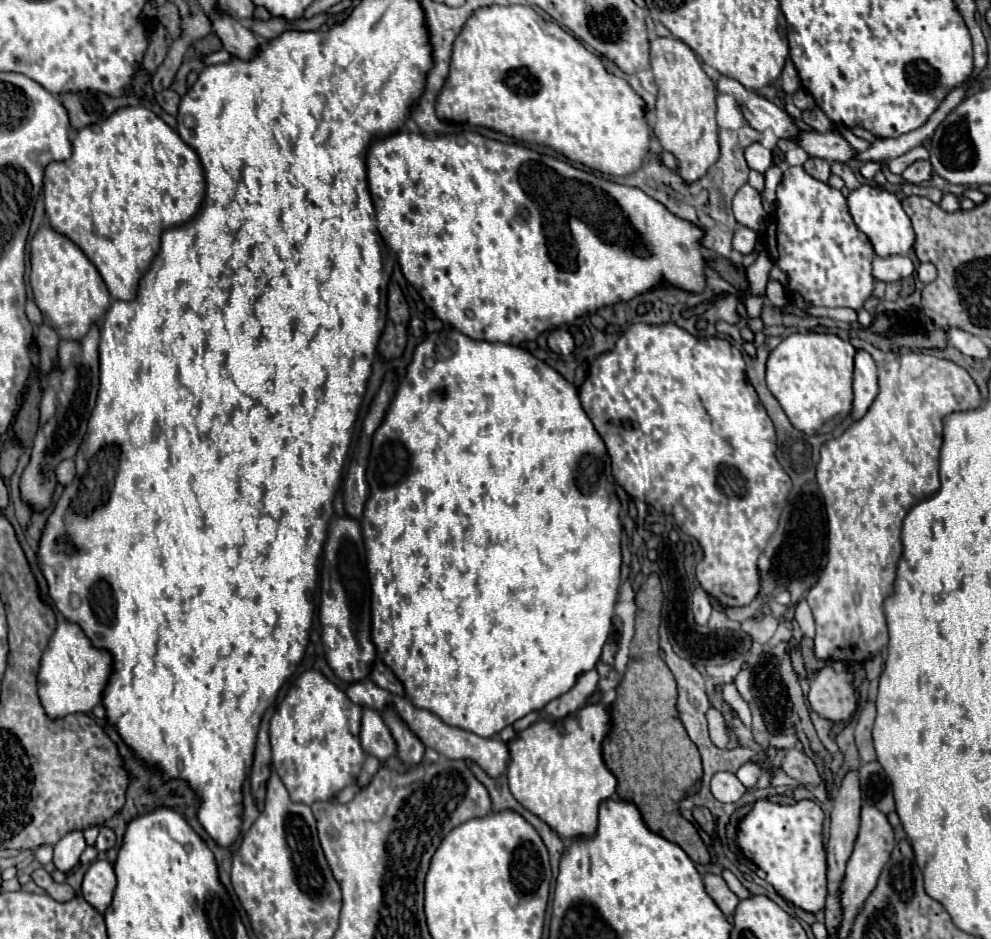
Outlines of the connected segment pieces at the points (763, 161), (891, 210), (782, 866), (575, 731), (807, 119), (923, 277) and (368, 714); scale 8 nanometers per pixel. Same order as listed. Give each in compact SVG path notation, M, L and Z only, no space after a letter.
M753 142L747 150L745 150L745 160L749 164L751 170L755 172L765 172L771 166L771 150L763 148L759 142Z
M863 184L861 188L853 190L847 196L847 206L849 206L849 214L855 222L855 226L871 240L877 256L893 256L893 254L905 256L911 250L911 246L915 242L915 232L911 228L909 216L901 208L901 202L895 194L891 194L879 186Z
M759 800L741 820L737 842L743 854L767 874L767 882L789 902L805 912L819 912L827 896L827 864L823 848L823 810L813 800L775 804Z
M589 702L583 708L567 714L561 720L537 720L529 728L517 732L513 740L507 742L509 766L507 778L513 796L541 820L545 820L561 838L593 836L597 830L597 810L599 804L615 794L617 780L603 762L603 740L611 730L611 712L601 702Z
M803 112L801 120L817 132L829 132L831 130L831 122L823 112Z
M919 264L917 266L917 278L923 282L923 284L929 284L937 278L937 270L933 264Z
M369 708L363 710L361 744L367 754L377 756L379 760L385 760L397 752L397 744L391 736L391 730L385 726L377 710L369 710Z

